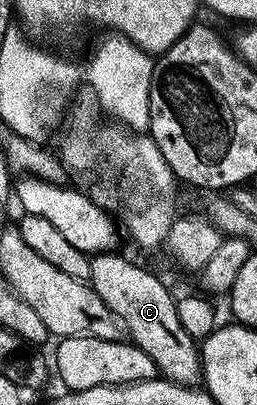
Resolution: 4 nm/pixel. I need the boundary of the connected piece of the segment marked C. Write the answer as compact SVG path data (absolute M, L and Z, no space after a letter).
M98 253L90 261L89 284L95 293L112 309L112 313L122 321L122 326L126 329L129 342L136 344L156 365L156 369L171 383L179 383L181 387L198 387L203 382L202 361L200 358L200 347L194 338L180 325L180 315L175 296L170 296L170 291L149 271L146 267L141 267L138 263L133 263L130 259L125 259L119 253Z

